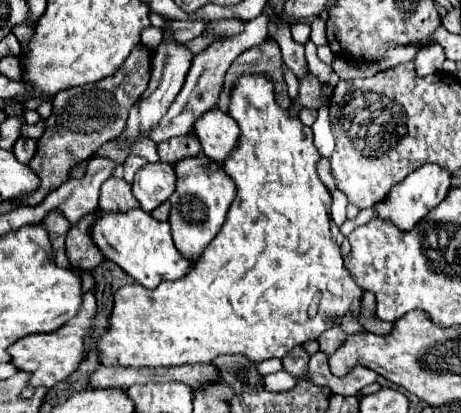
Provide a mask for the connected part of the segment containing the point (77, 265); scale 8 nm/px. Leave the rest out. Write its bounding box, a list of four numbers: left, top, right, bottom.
[67,213,103,271]

